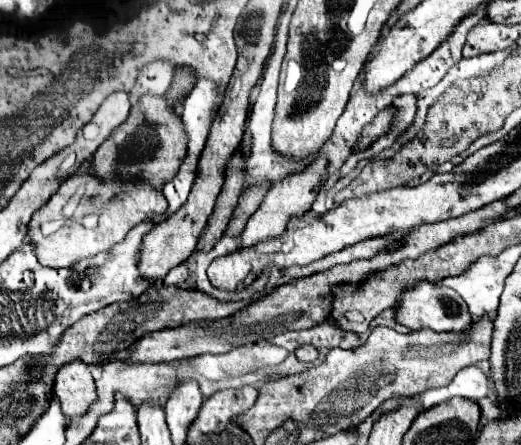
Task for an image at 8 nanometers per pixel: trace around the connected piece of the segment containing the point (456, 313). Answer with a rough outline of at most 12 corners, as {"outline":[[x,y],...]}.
{"outline":[[429,282],[405,292],[397,320],[409,330],[465,332],[473,324],[457,292]]}

